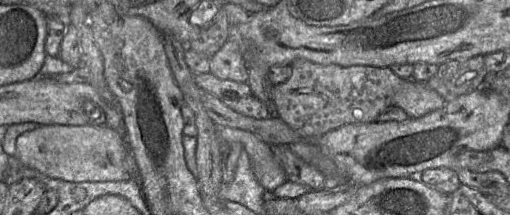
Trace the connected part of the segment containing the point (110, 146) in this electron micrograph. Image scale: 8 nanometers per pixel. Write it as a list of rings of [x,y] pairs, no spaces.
[[[42,125],[18,136],[17,160],[41,174],[68,182],[120,181],[131,178],[125,168],[126,144],[121,134],[109,127],[93,125]]]

